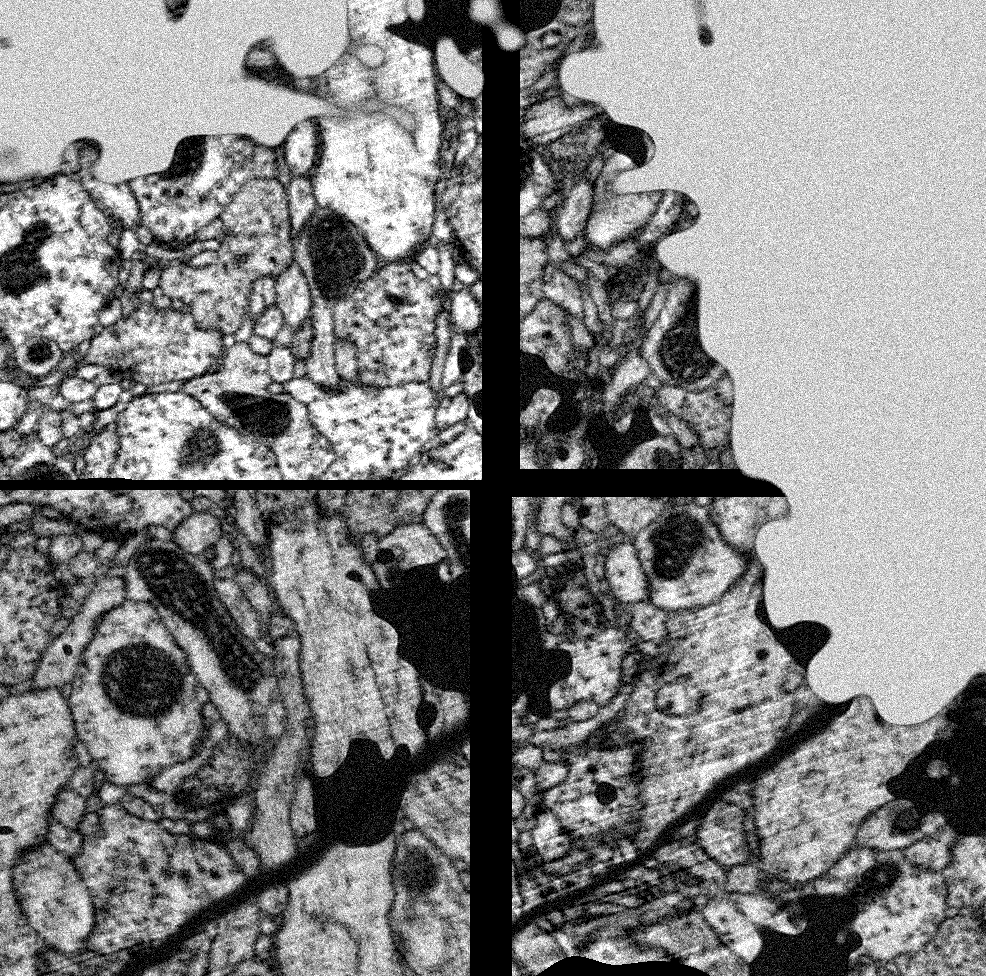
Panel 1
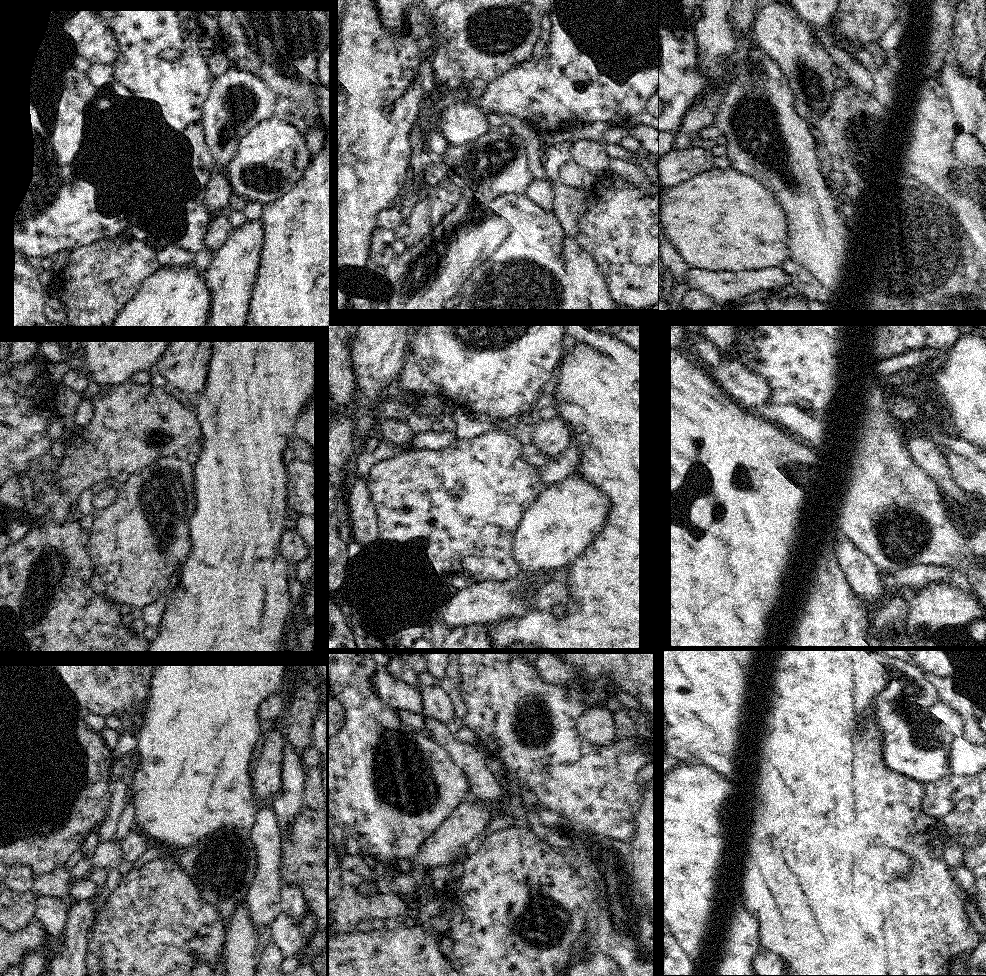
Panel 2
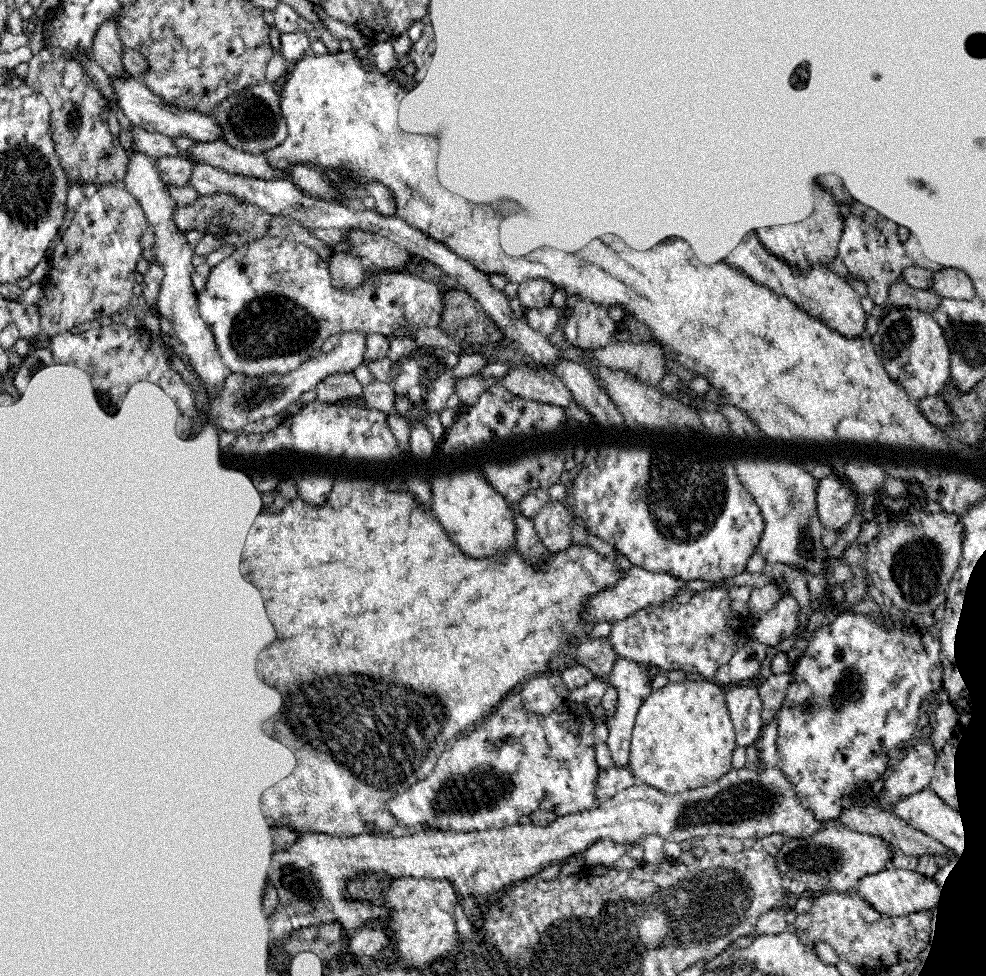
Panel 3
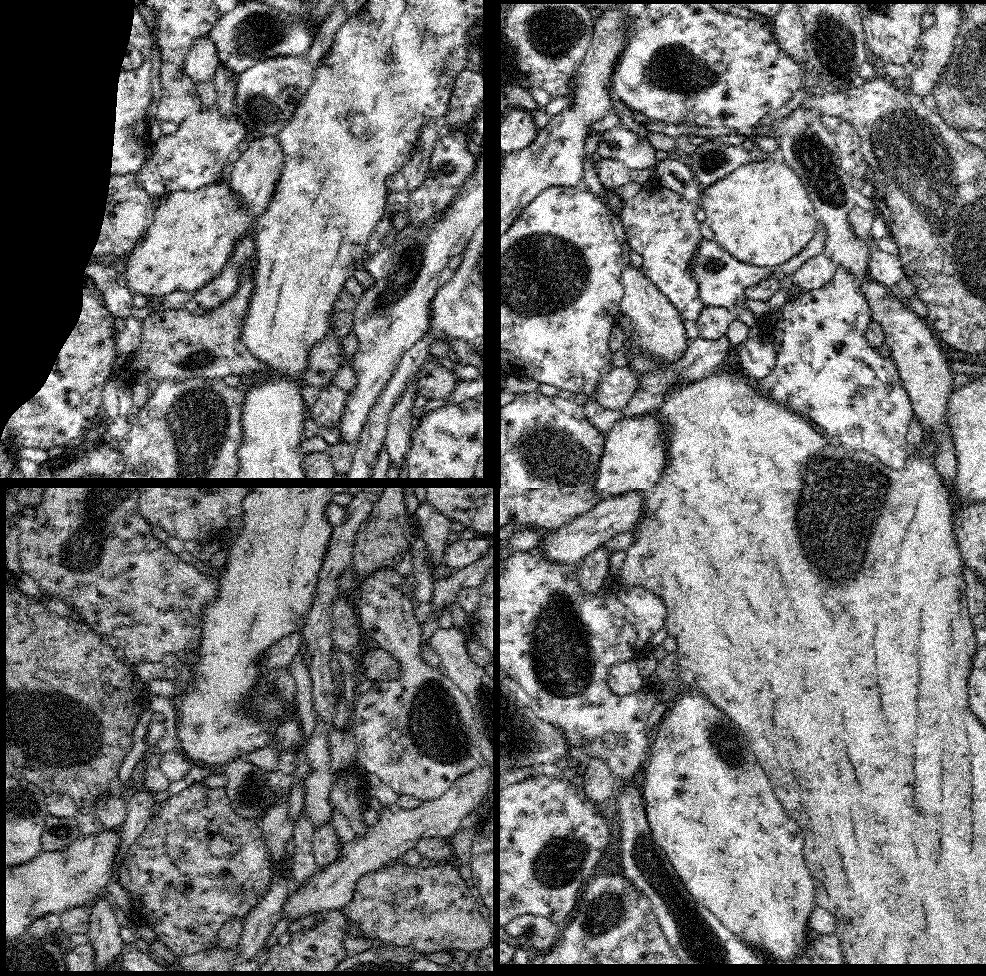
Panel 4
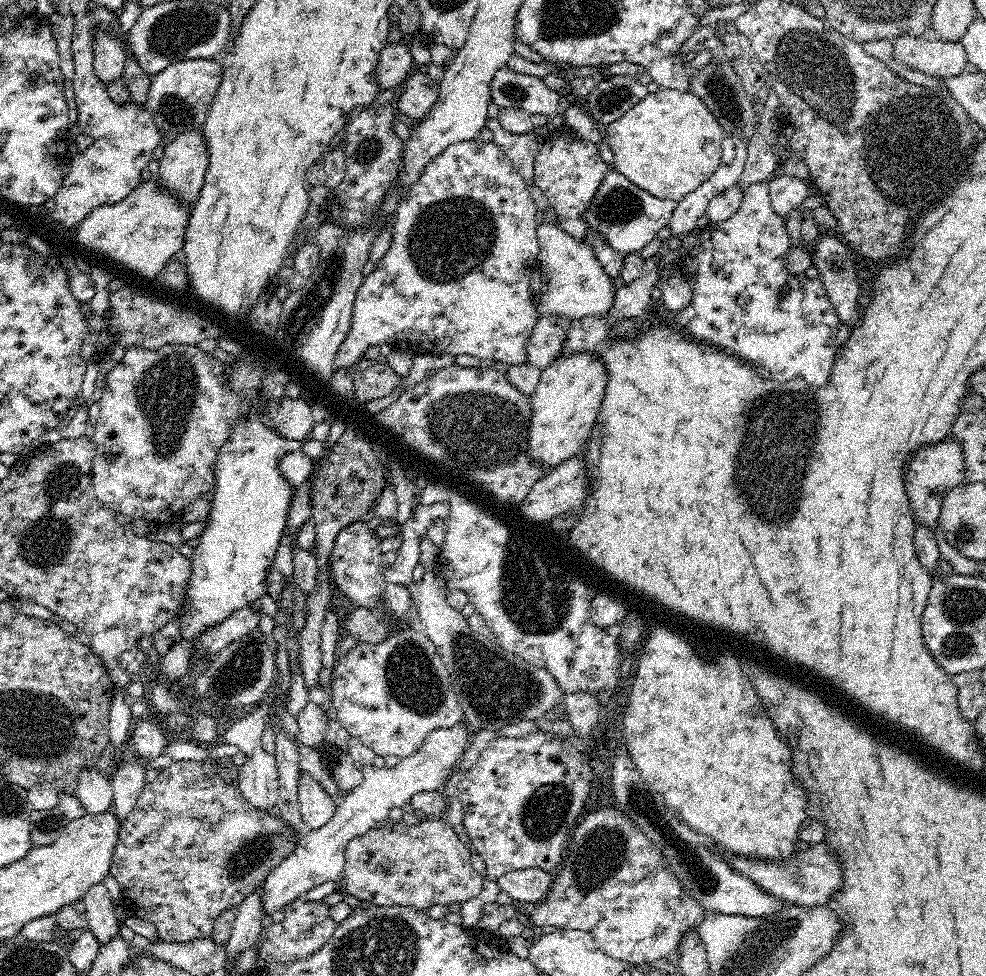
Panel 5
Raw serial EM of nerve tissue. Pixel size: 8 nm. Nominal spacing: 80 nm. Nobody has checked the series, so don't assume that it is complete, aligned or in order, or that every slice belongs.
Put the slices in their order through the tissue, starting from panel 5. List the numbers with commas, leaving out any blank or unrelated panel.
5, 4, 3, 2, 1

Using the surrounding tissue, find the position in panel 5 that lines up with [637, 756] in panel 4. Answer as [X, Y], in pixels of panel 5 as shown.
[622, 687]

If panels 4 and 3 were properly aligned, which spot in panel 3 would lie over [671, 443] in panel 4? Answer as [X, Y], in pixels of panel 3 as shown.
[488, 576]

